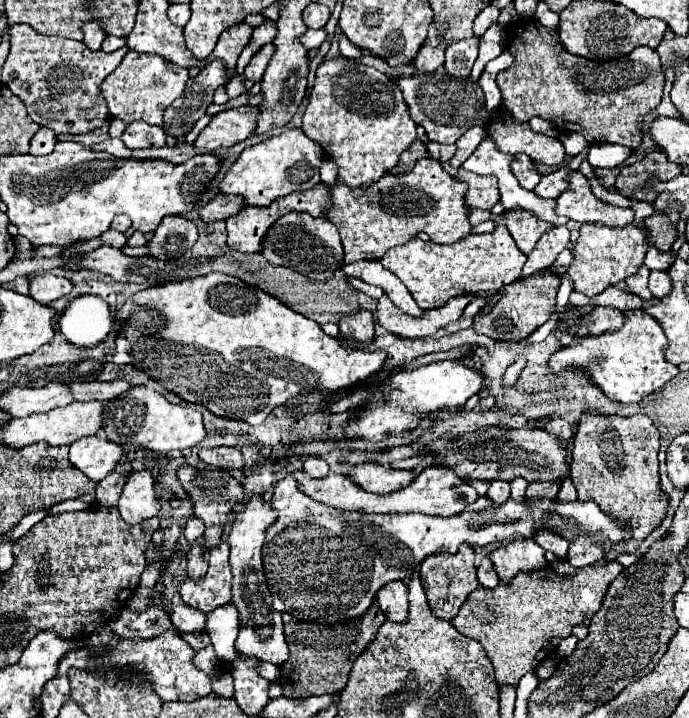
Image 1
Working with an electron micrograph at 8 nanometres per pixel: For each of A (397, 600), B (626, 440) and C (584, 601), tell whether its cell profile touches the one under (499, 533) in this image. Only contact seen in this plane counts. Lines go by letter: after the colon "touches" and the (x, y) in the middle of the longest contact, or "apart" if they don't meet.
A: touches (386, 584)
B: touches (614, 519)
C: touches (593, 563)

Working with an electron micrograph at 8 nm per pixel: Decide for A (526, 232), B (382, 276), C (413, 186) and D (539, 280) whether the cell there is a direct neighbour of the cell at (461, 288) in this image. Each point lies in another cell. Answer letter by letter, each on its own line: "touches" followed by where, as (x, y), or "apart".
A: touches (513, 239)
B: touches (402, 283)
C: touches (396, 246)
D: touches (509, 283)

